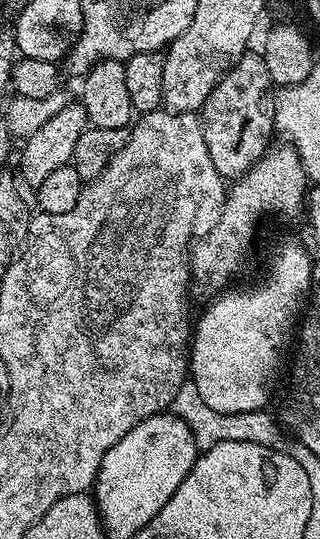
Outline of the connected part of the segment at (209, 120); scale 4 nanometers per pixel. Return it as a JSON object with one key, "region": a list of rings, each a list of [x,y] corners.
{"region":[[[247,51],[239,60],[222,75],[219,83],[207,95],[205,104],[199,110],[201,126],[203,127],[203,139],[207,139],[207,151],[211,155],[211,163],[215,163],[215,171],[218,178],[236,178],[238,175],[250,169],[265,150],[270,148],[275,137],[275,86],[271,75],[267,71],[267,63],[260,52]]]}

